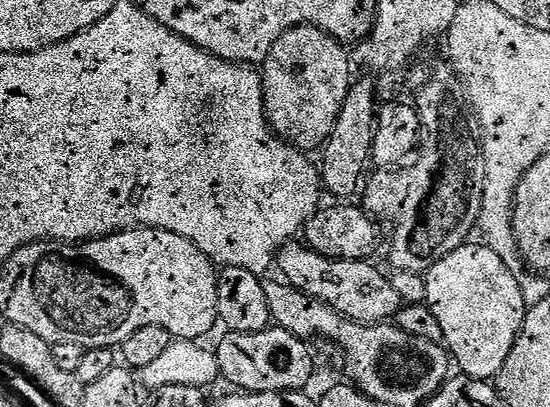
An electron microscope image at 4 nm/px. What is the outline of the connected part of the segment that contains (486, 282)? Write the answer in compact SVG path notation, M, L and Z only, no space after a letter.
M476 245L459 247L428 270L424 305L438 320L441 337L456 369L458 366L466 378L493 380L507 364L507 356L511 356L527 307L519 281L511 276L507 264L491 248Z

